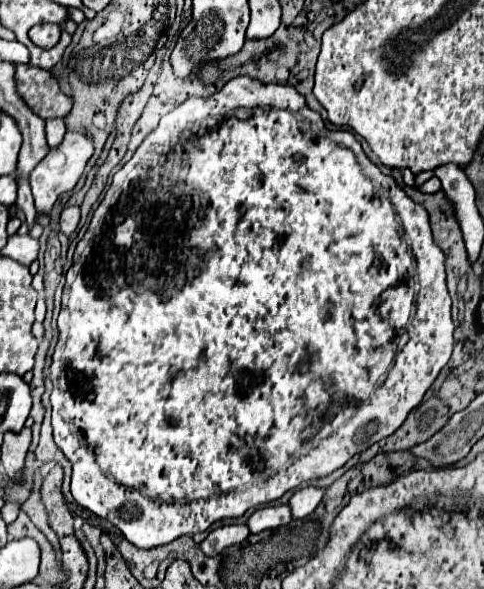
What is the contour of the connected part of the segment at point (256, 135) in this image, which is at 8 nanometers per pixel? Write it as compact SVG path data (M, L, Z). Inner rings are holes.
M246 75L234 77L208 99L192 97L164 115L132 159L114 175L78 247L82 269L70 287L68 310L63 297L57 321L58 329L68 329L68 339L62 349L56 347L50 365L50 373L68 373L68 385L64 387L70 387L60 387L62 393L50 395L54 441L72 463L74 501L110 521L136 547L152 549L182 535L192 537L216 521L238 519L252 507L272 503L286 491L340 469L352 455L366 451L404 423L452 353L454 325L450 319L444 253L432 241L426 209L414 203L394 177L384 175L364 155L352 133L328 131L322 117L306 107L304 97L292 85L264 85ZM390 193L396 193L396 211ZM65 314L66 319L60 320L60 315ZM406 327L408 343L398 351ZM80 383L84 383L88 393L72 389L72 385Z

